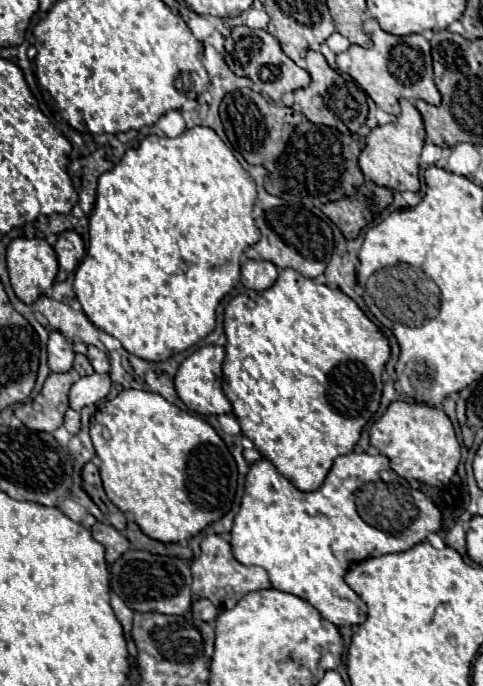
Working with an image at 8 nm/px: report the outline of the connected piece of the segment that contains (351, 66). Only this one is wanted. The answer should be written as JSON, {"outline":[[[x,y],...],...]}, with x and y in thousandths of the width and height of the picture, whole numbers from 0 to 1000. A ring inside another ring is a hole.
{"outline":[[[778,28],[754,31],[754,48],[770,57],[770,69],[754,71],[745,66],[725,66],[712,77],[696,80],[696,95],[704,103],[720,106],[766,141],[770,147],[795,159],[799,165],[824,168],[824,144],[878,144],[882,150],[911,153],[911,136],[899,124],[894,106],[894,83],[890,83],[890,63],[874,48],[853,51],[812,51],[787,42]]]}

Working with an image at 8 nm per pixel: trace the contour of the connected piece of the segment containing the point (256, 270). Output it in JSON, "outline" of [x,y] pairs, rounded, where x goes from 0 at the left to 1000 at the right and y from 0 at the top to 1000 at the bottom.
{"outline":[[[513,378],[501,389],[497,389],[497,401],[501,401],[501,415],[509,421],[522,421],[522,424],[547,424],[555,418],[567,415],[571,404],[576,404],[576,392],[567,383],[559,380],[526,380],[526,378]]]}

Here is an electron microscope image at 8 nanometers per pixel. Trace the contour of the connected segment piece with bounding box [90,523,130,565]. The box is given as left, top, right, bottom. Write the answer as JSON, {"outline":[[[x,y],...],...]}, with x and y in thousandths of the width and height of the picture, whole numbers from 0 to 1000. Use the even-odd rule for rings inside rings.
{"outline":[[[195,762],[190,765],[190,783],[215,794],[219,800],[219,821],[236,821],[253,806],[261,806],[269,800],[269,789],[232,765],[224,762]]]}

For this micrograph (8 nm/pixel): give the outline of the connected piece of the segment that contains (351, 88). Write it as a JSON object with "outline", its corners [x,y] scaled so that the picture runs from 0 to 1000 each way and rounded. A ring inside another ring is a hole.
{"outline":[[[638,74],[634,80],[634,103],[642,106],[646,118],[634,130],[613,130],[609,133],[609,147],[613,156],[646,176],[646,179],[667,179],[679,185],[692,185],[708,194],[737,194],[745,182],[758,176],[762,168],[762,150],[758,150],[758,136],[733,121],[716,118],[708,109],[700,109],[671,86],[667,77],[658,74]]]}

